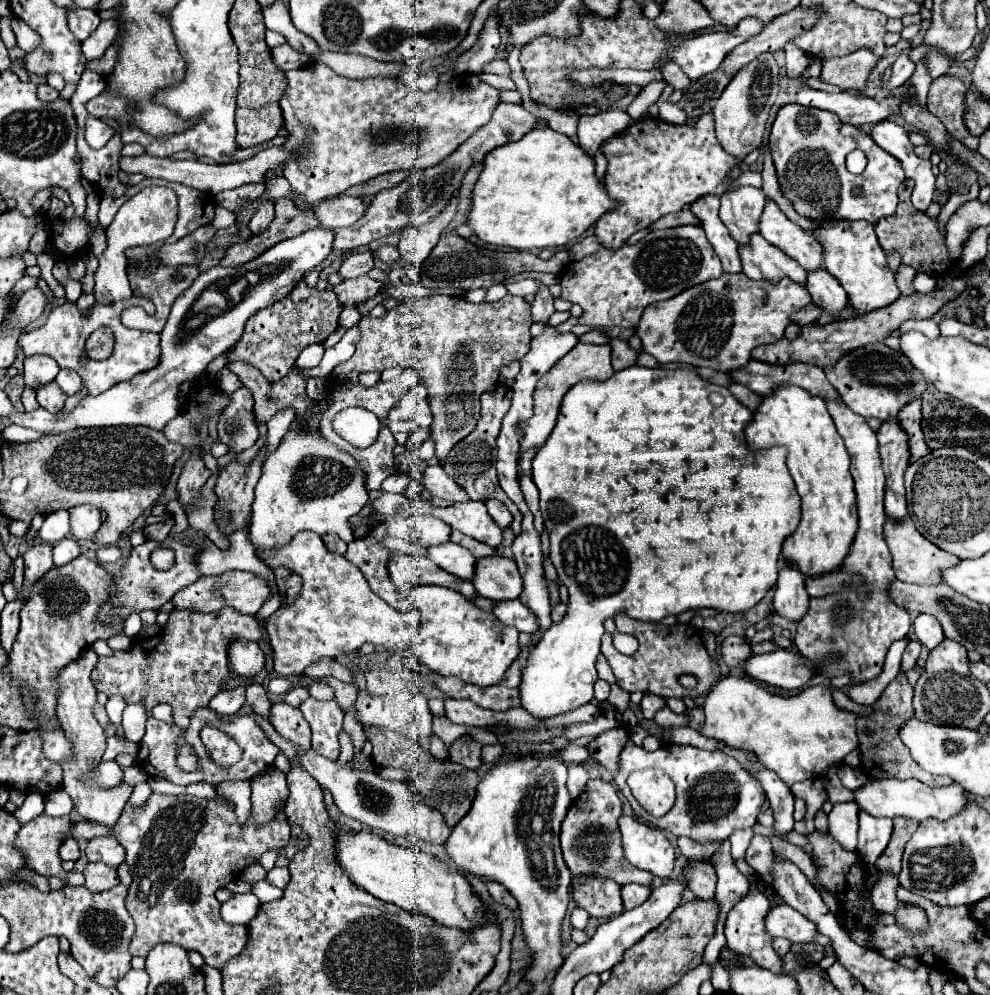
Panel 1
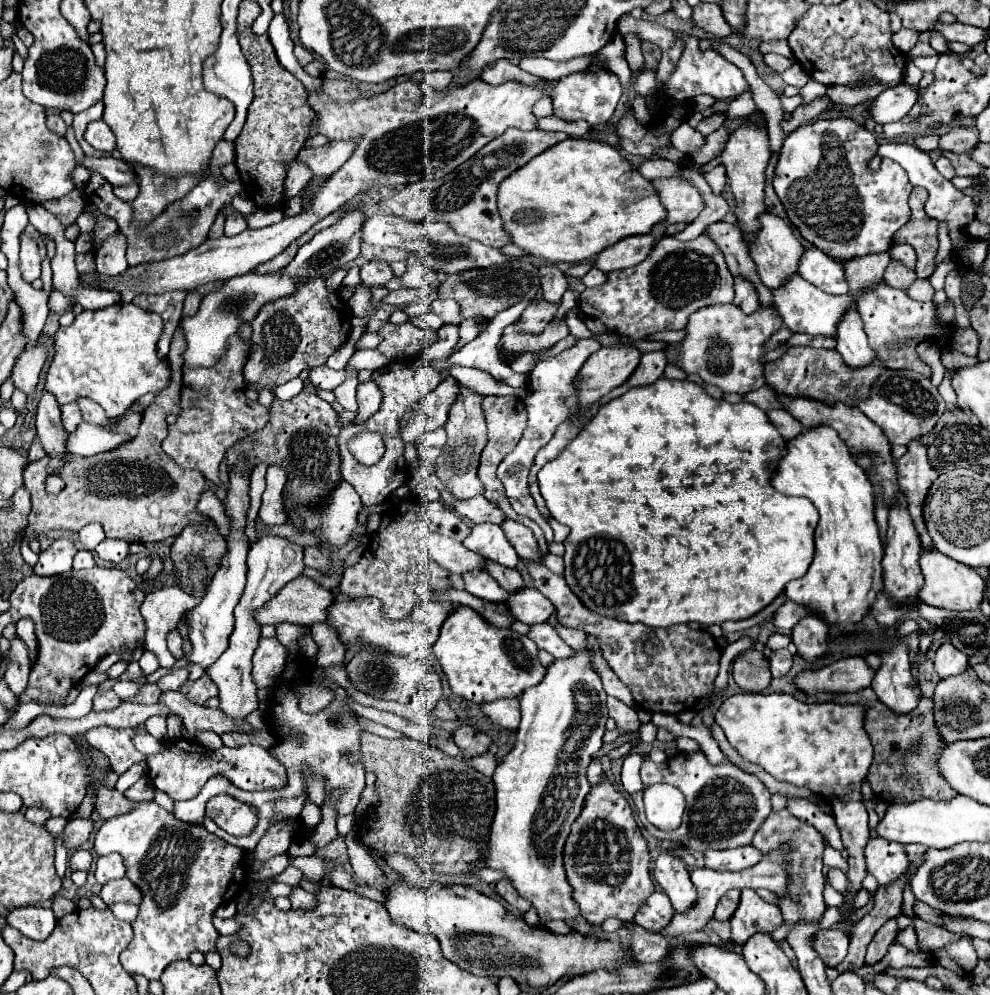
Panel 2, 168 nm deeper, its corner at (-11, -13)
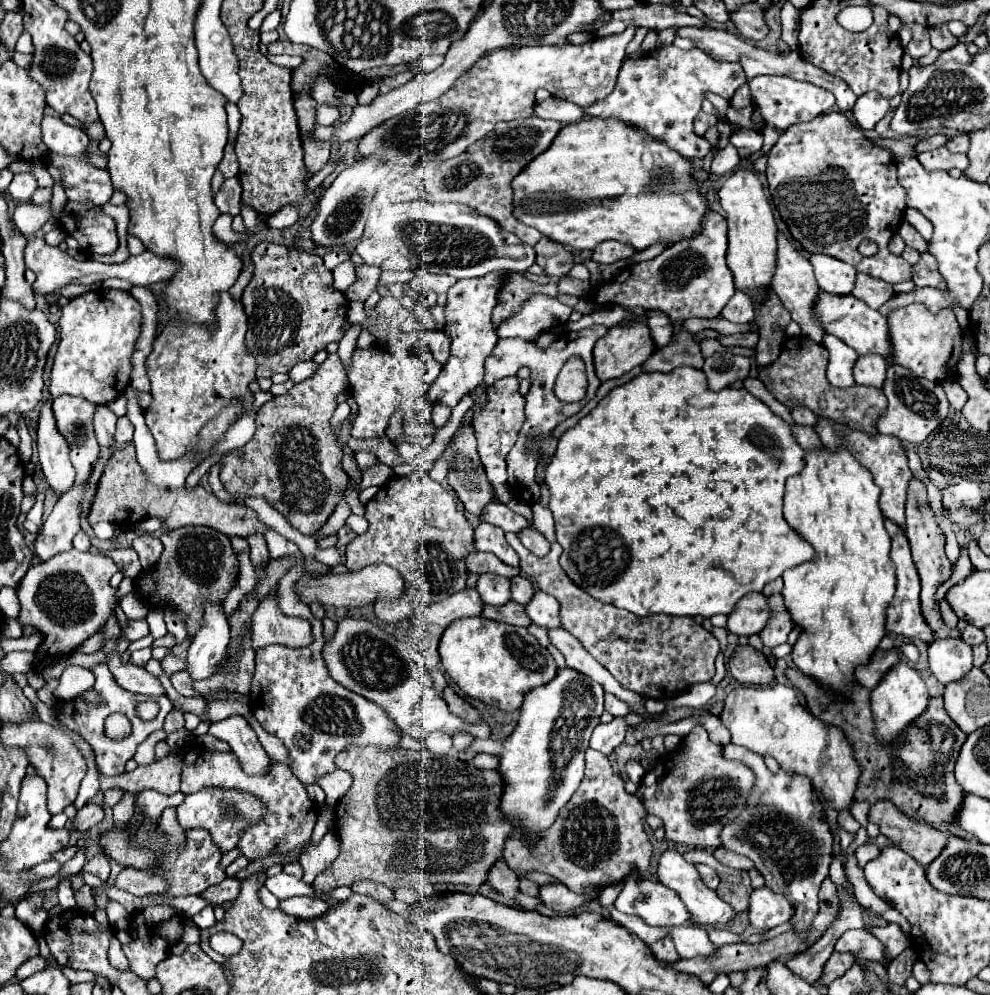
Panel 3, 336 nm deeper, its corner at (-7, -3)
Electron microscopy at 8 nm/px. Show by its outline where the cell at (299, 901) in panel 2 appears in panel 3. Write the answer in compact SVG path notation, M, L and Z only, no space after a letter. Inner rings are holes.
M293 896L293 898L281 900L279 908L285 914L289 914L289 916L303 918L303 920L311 920L311 918L321 916L329 908L329 904L325 900L311 898L311 896Z

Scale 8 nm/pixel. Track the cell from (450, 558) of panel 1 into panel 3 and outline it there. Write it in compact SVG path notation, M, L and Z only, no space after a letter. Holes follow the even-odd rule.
M481 574L475 586L483 598L485 604L491 606L503 606L507 600L511 600L509 594L509 580L499 578L497 574Z

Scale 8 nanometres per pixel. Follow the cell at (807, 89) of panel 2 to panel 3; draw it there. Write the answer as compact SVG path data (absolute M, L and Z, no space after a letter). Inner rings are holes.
M755 76L749 82L749 88L751 88L753 102L759 106L765 122L777 126L777 130L785 130L797 122L809 122L817 114L829 112L835 106L835 96L825 88L819 88L811 82L793 80L787 76Z

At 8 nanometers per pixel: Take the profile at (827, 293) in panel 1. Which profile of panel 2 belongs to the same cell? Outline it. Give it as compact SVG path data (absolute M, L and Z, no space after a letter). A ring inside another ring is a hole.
M855 310L847 312L837 328L837 348L849 368L865 368L875 360L875 352L867 344L863 322Z

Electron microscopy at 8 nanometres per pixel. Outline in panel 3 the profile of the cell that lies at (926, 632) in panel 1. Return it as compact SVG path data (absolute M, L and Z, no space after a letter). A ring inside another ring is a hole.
M961 638L935 640L929 646L929 668L941 684L963 678L973 666L971 646Z

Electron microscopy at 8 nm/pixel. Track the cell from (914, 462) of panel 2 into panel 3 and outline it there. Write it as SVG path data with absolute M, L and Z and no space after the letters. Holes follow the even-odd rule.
M915 476L909 480L905 514L907 514L905 534L907 534L909 544L911 544L913 562L915 562L917 570L919 570L919 576L921 576L921 612L923 612L923 618L925 618L927 626L931 626L931 632L935 634L935 640L941 640L941 638L959 638L961 634L959 634L955 628L947 628L947 626L945 626L945 622L941 620L939 608L935 606L935 590L951 576L951 562L949 562L947 556L945 556L945 542L947 542L947 536L945 536L945 532L939 528L939 524L937 524L937 520L935 520L935 516L933 516L933 512L931 512L925 482L919 480L919 478L915 478Z

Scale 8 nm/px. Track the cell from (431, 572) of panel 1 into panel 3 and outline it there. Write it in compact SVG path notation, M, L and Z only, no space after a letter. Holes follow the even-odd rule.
M515 600L507 602L507 606L483 606L481 612L483 618L495 620L495 622L505 622L505 624L515 624L515 626L529 626L531 620L527 618L525 610L521 604L517 604Z

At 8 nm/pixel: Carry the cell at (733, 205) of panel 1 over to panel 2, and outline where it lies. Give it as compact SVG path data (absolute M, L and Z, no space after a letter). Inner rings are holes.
M765 212L765 216L759 218L761 222L761 232L753 238L753 242L749 244L749 252L751 252L751 258L755 260L757 264L757 272L763 280L763 284L769 288L769 290L777 290L779 286L783 286L791 276L799 274L797 272L797 266L799 266L799 260L803 256L803 246L799 244L799 240L793 236L791 228L777 216Z

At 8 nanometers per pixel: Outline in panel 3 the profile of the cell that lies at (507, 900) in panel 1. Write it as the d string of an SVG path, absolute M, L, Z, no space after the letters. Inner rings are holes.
M499 860L491 868L487 882L493 890L497 890L499 894L503 894L507 898L515 898L519 894L519 878L515 876L515 872L509 870L507 862L503 862L503 860Z

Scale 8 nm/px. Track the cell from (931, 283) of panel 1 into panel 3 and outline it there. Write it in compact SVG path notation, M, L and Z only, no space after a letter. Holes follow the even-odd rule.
M843 112L819 114L819 118L813 118L803 126L791 126L791 130L785 130L769 152L767 180L775 208L779 210L783 222L789 226L793 238L807 252L829 254L855 266L859 272L881 278L889 284L911 280L911 264L887 250L887 242L899 230L907 206L907 192L903 186L899 186L895 158L885 146L879 146L875 140L867 138L863 130L855 126ZM863 240L877 242L879 252L869 258L859 254L857 246Z

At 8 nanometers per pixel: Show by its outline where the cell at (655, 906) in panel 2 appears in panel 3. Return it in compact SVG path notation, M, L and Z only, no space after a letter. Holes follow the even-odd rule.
M637 872L627 876L625 886L615 900L617 910L643 918L649 926L683 926L691 916L681 898L661 882L641 879Z

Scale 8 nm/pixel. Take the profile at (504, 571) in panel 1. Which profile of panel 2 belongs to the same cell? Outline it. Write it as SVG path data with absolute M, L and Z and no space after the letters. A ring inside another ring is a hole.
M523 588L509 596L507 606L511 608L511 614L517 616L523 624L543 624L551 618L555 612L553 604L535 588Z

